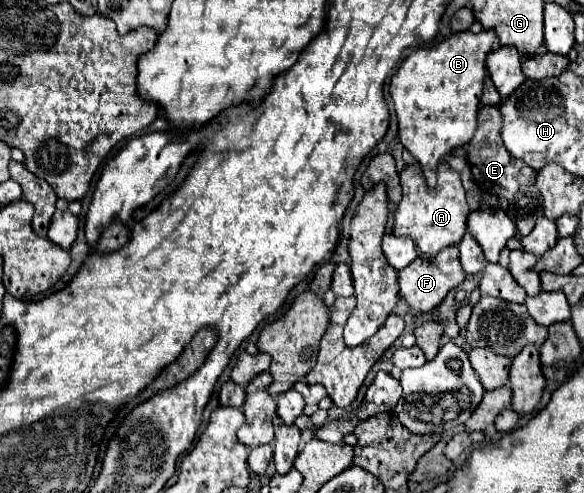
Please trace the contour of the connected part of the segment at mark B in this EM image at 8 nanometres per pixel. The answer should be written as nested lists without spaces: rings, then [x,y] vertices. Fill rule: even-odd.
[[[471,31],[453,33],[450,37],[431,48],[419,48],[399,67],[399,71],[391,77],[389,93],[395,103],[397,113],[397,125],[399,125],[399,141],[403,147],[415,157],[419,163],[425,183],[429,187],[435,187],[437,181],[437,163],[451,153],[455,147],[461,147],[471,141],[471,135],[475,135],[475,117],[483,93],[483,79],[485,79],[485,59],[491,51],[491,33],[483,31],[479,35]]]

